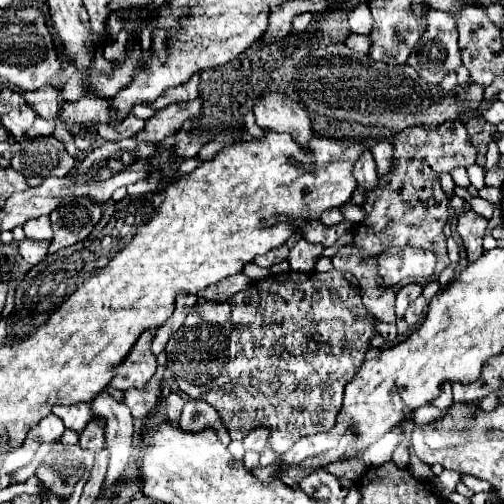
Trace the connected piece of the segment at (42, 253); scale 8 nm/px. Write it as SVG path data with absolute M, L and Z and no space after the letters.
M24 239L20 243L20 255L30 263L36 265L40 263L48 254L50 241L34 241L34 239Z

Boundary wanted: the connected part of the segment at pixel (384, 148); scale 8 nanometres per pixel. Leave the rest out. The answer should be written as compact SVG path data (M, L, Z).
M380 139L374 147L372 147L372 155L378 167L378 173L384 175L386 167L392 167L392 143L388 139Z

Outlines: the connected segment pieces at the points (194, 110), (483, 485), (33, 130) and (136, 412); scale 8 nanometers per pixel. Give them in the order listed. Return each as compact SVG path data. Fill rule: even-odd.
M202 99L186 101L186 103L172 103L172 107L156 111L150 119L146 119L146 125L140 133L136 133L132 139L144 141L144 143L160 143L164 137L178 133L186 123L196 121L200 115Z
M462 475L462 483L472 491L472 493L490 493L492 491L492 487L486 483L486 481L482 481L482 479L476 479L476 477L470 477L470 475Z
M38 117L34 125L26 131L26 135L52 135L52 131L54 131L54 125L46 125L46 121Z
M160 363L154 377L148 381L148 385L144 389L126 391L124 403L130 407L132 417L142 419L142 417L146 417L150 411L154 411L158 407L162 387L164 387L164 371L166 371L166 367L164 367L164 363Z

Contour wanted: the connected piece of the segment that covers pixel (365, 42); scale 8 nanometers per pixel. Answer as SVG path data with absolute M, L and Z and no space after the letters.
M352 33L352 35L346 39L346 45L348 45L352 51L358 51L358 53L368 53L368 49L370 49L370 39L368 39L368 35L358 35L358 33Z

